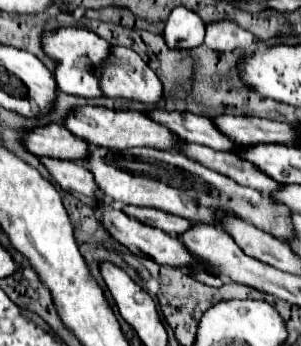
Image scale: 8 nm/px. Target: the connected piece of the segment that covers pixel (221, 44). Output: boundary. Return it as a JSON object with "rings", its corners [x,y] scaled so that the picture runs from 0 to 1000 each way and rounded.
{"rings":[[[728,55],[728,61],[688,66],[681,130],[714,147],[761,147],[781,136],[834,142],[841,124],[847,124],[847,107],[767,55]]]}

